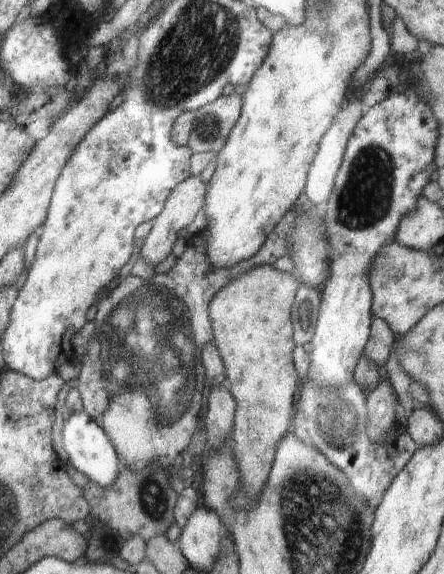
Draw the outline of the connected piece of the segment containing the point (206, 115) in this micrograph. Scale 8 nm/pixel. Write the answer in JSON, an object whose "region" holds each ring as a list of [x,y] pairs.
{"region":[[[233,92],[221,94],[214,102],[195,111],[188,146],[193,153],[219,151],[227,141],[242,110],[242,97]]]}

